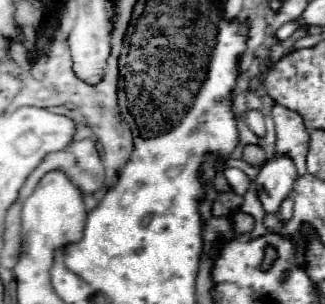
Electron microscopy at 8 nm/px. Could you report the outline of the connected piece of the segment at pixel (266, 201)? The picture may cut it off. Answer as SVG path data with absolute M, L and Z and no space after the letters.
M287 157L269 159L255 179L255 189L259 201L267 213L277 213L283 199L293 191L293 183L297 179L297 169L293 161Z

